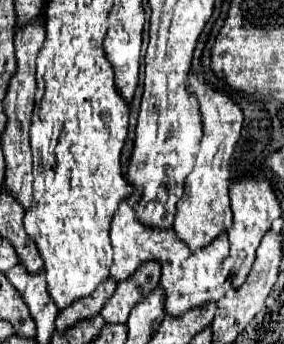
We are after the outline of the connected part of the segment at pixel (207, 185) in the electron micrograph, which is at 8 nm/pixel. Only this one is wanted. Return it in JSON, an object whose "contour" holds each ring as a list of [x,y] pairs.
{"contour":[[[213,88],[195,92],[201,110],[201,124],[203,136],[199,142],[199,152],[195,156],[193,172],[185,178],[185,192],[177,202],[175,214],[175,232],[177,236],[189,244],[191,252],[207,246],[217,238],[225,226],[231,224],[231,208],[229,208],[229,168],[231,168],[231,154],[241,138],[243,126],[243,110],[223,92]]]}

